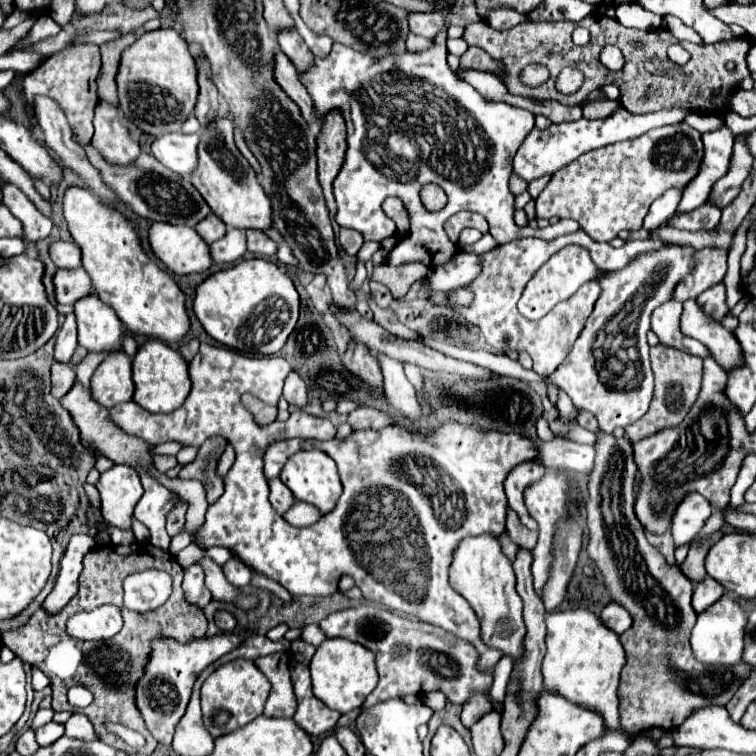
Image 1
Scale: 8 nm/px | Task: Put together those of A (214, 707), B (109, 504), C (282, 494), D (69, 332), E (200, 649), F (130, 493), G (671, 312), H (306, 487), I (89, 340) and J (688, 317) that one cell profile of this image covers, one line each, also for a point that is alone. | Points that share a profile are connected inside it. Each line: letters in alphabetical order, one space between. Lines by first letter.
A
B F
C
D
E
G
H
I
J

